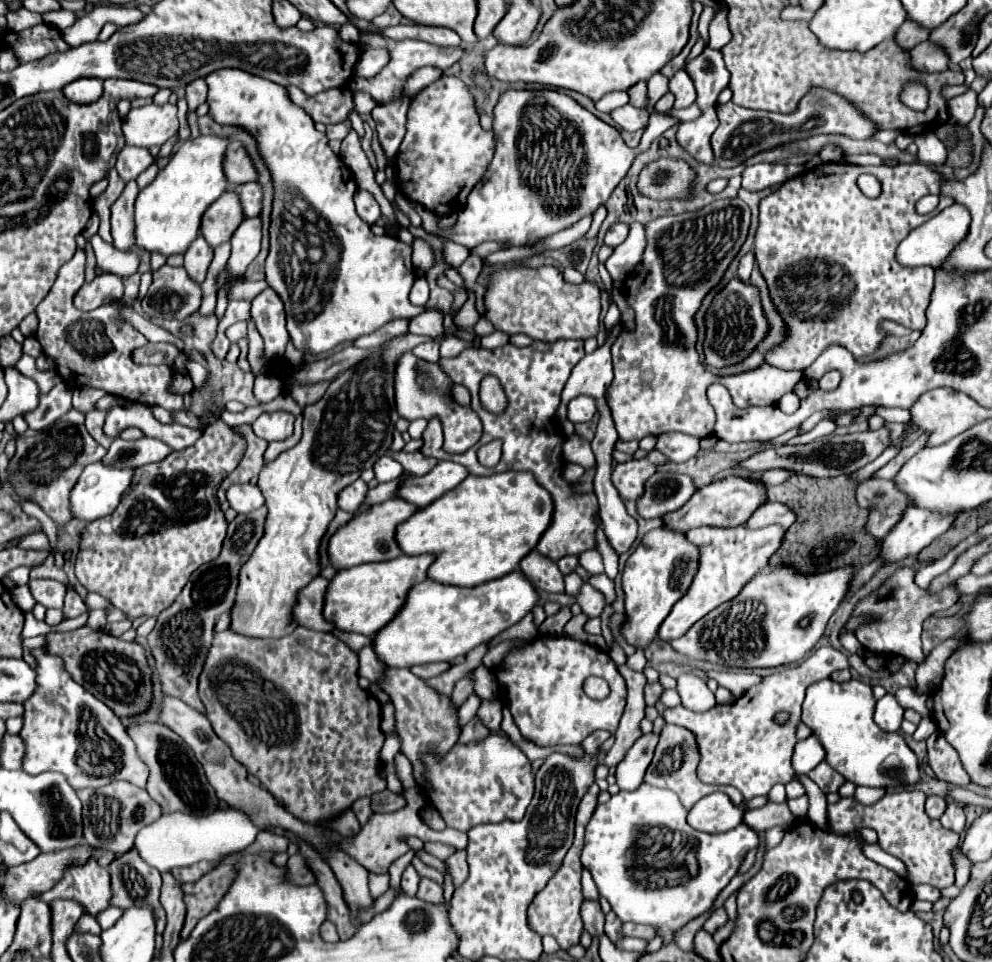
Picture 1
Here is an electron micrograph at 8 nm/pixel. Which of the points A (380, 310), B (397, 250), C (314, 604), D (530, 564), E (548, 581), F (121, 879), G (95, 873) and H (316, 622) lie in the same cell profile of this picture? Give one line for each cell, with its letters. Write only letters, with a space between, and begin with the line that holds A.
A B
C H
D E
F
G

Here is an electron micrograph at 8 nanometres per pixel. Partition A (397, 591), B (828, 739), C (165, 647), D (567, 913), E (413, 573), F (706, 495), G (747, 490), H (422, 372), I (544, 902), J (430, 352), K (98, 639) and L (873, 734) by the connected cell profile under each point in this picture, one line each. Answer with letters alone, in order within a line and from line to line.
A E
B L
C
D I
F G
H
J
K

